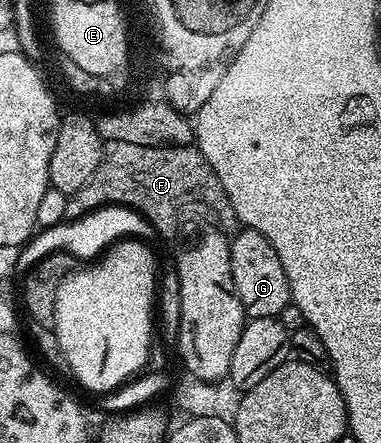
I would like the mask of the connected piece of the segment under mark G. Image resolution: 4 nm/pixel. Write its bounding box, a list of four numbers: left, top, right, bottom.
[227,227,292,320]

